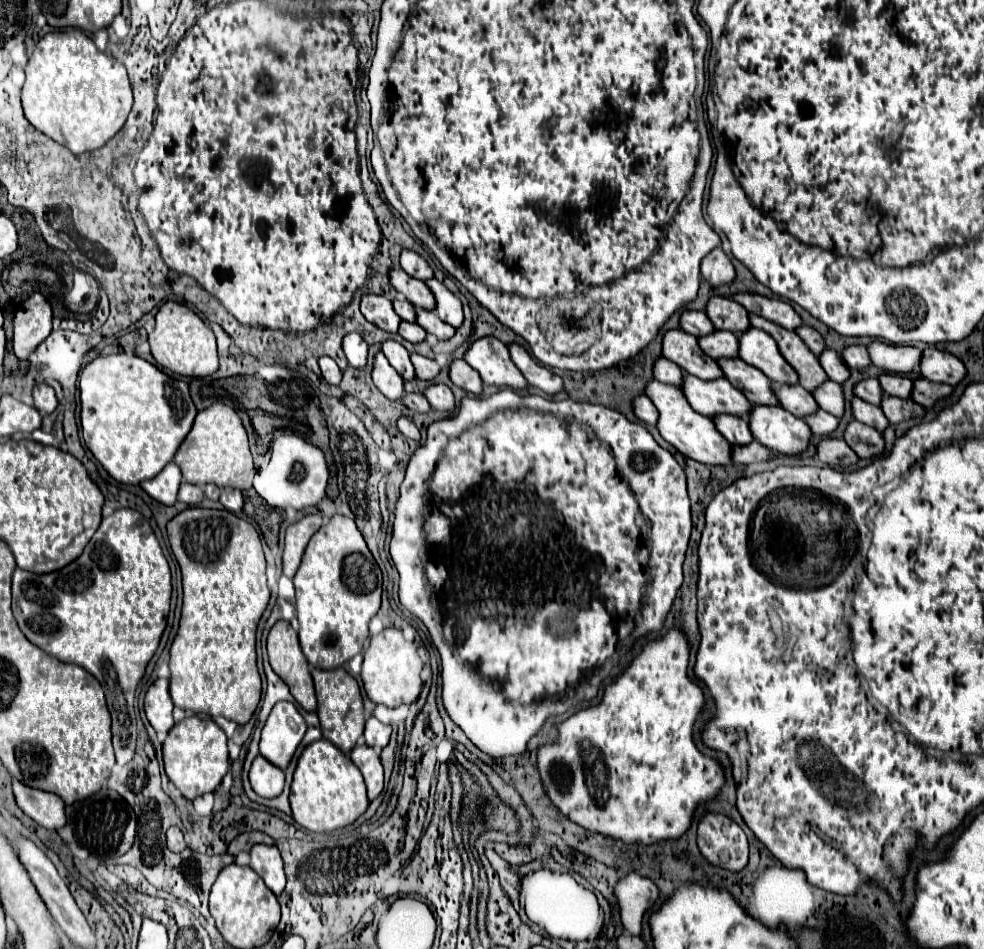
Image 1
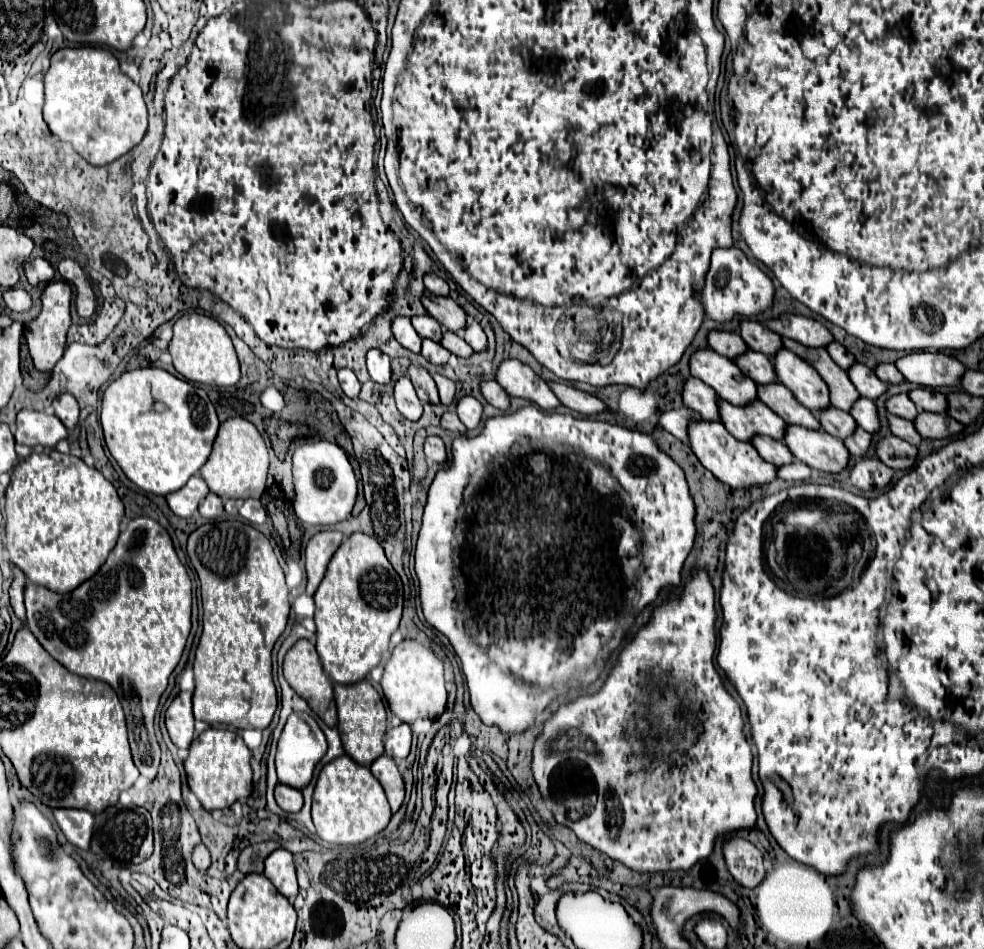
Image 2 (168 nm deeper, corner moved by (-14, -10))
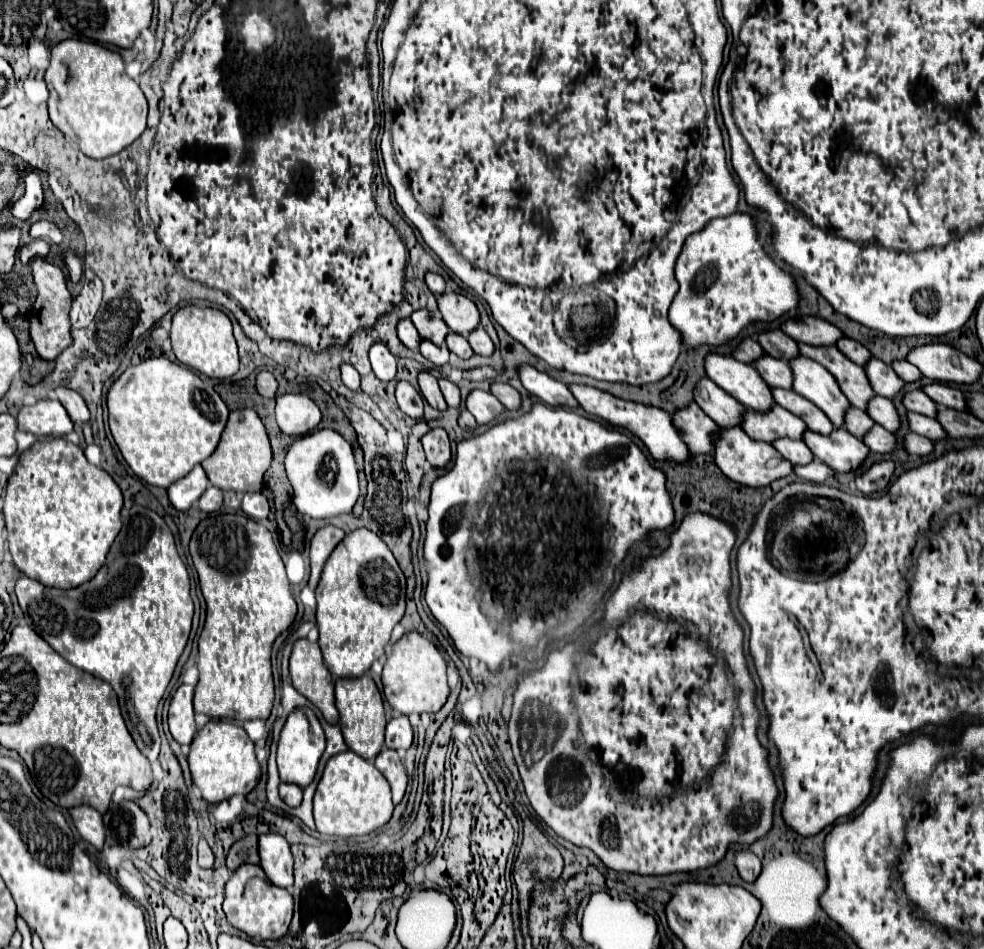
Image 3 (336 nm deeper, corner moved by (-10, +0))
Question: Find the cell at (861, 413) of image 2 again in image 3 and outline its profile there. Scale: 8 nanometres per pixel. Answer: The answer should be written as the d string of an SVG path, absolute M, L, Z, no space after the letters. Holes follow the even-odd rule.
M876 396L870 404L868 404L868 416L872 416L872 420L876 420L876 424L884 426L890 432L898 432L900 428L900 416L892 404L892 400Z

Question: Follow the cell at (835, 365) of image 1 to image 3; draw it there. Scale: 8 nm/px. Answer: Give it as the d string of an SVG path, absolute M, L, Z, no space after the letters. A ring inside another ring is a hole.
M872 358L868 362L866 372L868 372L868 380L870 380L874 392L884 398L894 398L906 384L904 380L900 380L896 376L896 372L890 364L884 364L882 360L876 360L876 358Z

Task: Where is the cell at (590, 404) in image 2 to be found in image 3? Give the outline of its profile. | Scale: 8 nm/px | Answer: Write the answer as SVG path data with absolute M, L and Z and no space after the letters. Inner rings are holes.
M572 384L570 390L576 396L576 400L580 402L580 406L588 414L598 416L598 418L606 420L612 426L626 428L630 434L634 434L636 438L640 438L654 460L658 460L658 462L688 462L690 450L684 444L684 440L682 440L682 432L672 424L672 414L670 412L666 412L662 408L656 408L656 406L628 402L628 400L616 398L616 396L612 396L608 392L602 392L598 388L590 388L590 386Z

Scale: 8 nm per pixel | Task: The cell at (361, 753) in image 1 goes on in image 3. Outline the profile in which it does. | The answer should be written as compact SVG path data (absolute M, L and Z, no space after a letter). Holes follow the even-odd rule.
M384 748L378 756L376 756L376 768L384 774L384 778L390 782L392 786L392 802L394 804L400 804L404 792L406 792L406 786L408 786L408 776L406 776L406 770L398 758L398 754L390 748Z

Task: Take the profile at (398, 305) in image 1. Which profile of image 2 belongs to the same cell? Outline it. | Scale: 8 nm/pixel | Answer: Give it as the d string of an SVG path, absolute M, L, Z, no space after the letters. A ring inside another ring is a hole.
M430 314L412 316L412 326L420 334L420 338L430 338L434 342L440 342L440 338L442 338L442 328Z

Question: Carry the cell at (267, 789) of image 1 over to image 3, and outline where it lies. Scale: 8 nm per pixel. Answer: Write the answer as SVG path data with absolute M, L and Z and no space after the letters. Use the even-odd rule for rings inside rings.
M280 784L280 798L282 798L288 806L296 808L296 806L300 806L300 802L302 802L302 788L296 786L296 784Z

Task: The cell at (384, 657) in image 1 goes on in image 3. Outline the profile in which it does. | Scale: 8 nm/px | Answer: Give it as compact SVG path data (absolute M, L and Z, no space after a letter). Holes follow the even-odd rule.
M418 632L404 634L394 646L392 654L382 672L384 696L388 704L400 714L422 714L422 712L438 712L448 698L448 680L446 680L446 660L434 642L424 638Z

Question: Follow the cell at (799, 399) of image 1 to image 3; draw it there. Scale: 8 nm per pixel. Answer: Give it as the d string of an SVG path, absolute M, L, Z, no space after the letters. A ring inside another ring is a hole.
M850 408L846 412L846 430L850 434L854 434L856 438L862 438L864 432L868 432L868 428L872 428L872 424L874 424L874 420L864 410Z

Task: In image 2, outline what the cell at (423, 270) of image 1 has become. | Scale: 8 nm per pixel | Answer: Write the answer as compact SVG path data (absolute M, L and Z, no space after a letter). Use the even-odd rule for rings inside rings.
M432 272L424 274L424 286L426 286L426 290L432 292L432 294L448 296L448 284L446 284L442 278L438 278L436 274L432 274Z

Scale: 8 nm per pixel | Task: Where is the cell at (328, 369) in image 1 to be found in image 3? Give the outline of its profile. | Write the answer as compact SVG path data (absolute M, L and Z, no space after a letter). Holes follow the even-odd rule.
M342 364L342 382L350 390L360 390L360 374L352 364Z

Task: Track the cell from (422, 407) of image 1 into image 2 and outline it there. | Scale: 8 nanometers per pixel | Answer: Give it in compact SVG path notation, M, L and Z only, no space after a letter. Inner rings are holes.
M448 410L448 412L442 414L440 424L442 424L442 428L446 428L446 430L454 430L454 432L462 432L462 434L466 432L464 424L458 420L458 416L456 416L452 410Z

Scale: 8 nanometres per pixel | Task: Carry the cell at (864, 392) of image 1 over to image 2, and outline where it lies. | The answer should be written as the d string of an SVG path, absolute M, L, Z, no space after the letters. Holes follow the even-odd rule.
M896 394L896 396L890 396L886 400L886 410L894 416L900 416L900 418L906 418L906 420L914 420L918 410L914 406L914 402L908 398L908 394Z

